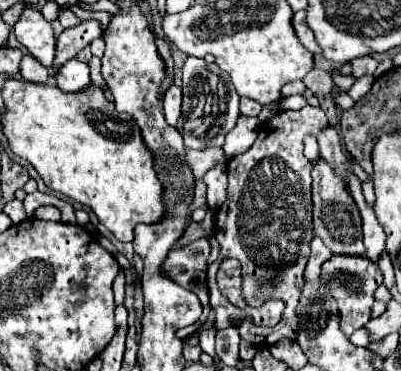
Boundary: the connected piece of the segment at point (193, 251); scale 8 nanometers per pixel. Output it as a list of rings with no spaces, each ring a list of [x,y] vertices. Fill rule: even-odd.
[[[196,239],[180,249],[172,249],[166,263],[164,263],[164,271],[166,275],[170,275],[176,283],[180,283],[184,289],[192,291],[198,295],[204,311],[198,323],[194,323],[192,327],[184,327],[180,329],[176,335],[182,339],[186,335],[190,335],[192,331],[196,331],[204,321],[208,320],[211,307],[209,304],[209,292],[206,289],[206,267],[208,267],[208,257],[210,257],[210,243],[208,239]]]

